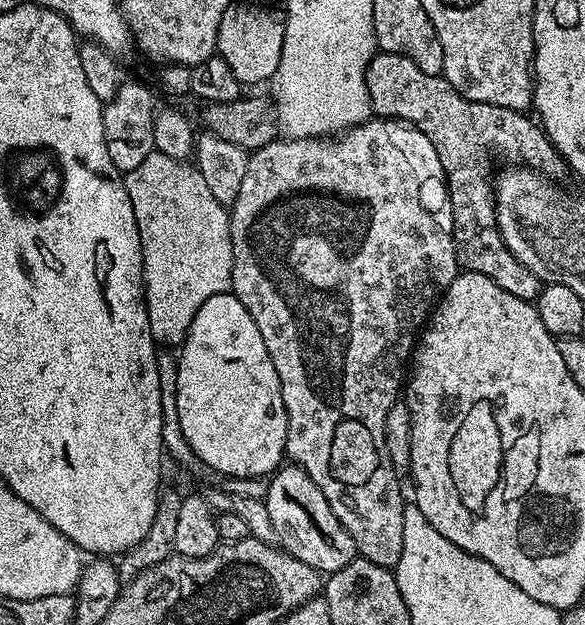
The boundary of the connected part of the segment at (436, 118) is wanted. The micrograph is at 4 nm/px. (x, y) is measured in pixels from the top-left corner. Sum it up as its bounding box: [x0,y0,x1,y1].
[365,54,566,303]

